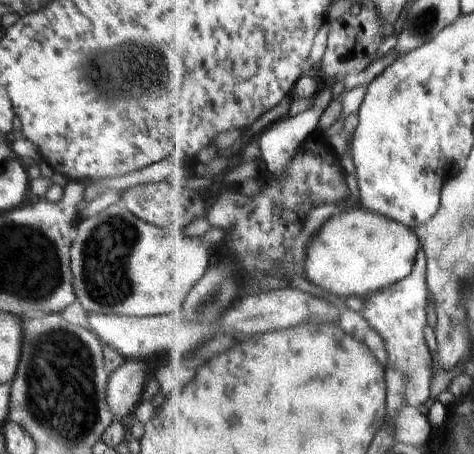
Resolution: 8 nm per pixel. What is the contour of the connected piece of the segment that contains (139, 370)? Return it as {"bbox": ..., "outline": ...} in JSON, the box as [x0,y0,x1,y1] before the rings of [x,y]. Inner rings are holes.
{"bbox":[106,359,159,420],"outline":[[[128,359],[108,376],[106,401],[109,410],[117,420],[133,414],[136,406],[143,400],[144,390],[149,387],[145,381],[145,363],[151,362],[152,370],[159,359]]]}

